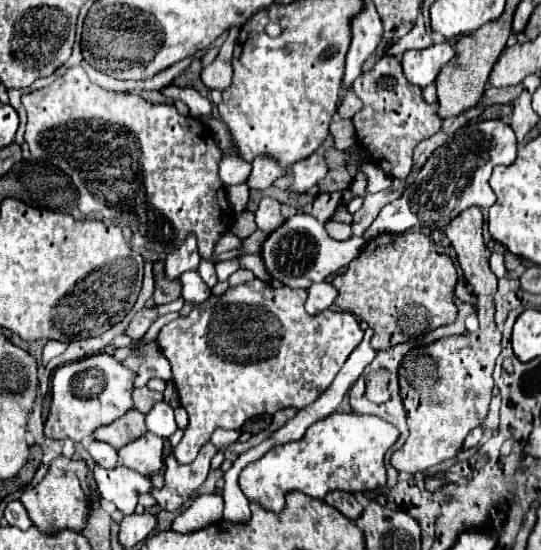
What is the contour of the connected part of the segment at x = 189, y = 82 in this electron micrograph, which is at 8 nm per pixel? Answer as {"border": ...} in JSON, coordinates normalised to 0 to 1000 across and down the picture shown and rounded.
{"border":[[[359,107],[355,115],[351,115],[351,122],[329,140],[329,144],[322,144],[318,151],[322,155],[329,155],[329,158],[355,158],[355,162],[362,162],[373,176],[384,176],[384,158],[370,147],[370,129],[373,129],[373,118],[370,118],[370,107]]]}

